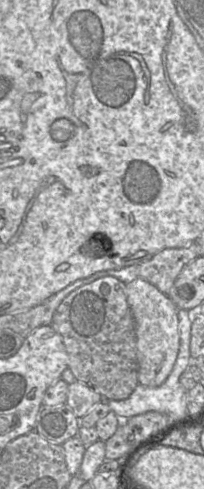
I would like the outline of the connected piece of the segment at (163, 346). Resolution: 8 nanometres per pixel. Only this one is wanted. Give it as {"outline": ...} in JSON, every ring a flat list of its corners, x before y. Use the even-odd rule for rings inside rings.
{"outline":[[141,277,126,284,126,297,135,322,139,384,159,387,170,375,179,353,178,308,168,295]]}

